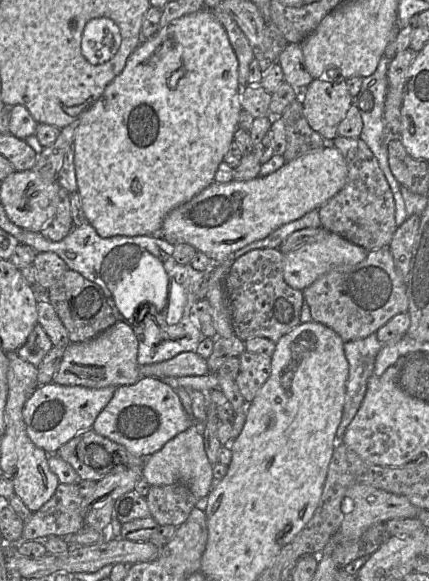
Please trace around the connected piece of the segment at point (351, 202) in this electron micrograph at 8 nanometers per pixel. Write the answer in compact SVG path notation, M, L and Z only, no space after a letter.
M337 136L330 144L345 158L348 176L345 186L319 208L321 227L367 251L389 247L398 228L395 221L395 201L377 158L360 138Z

